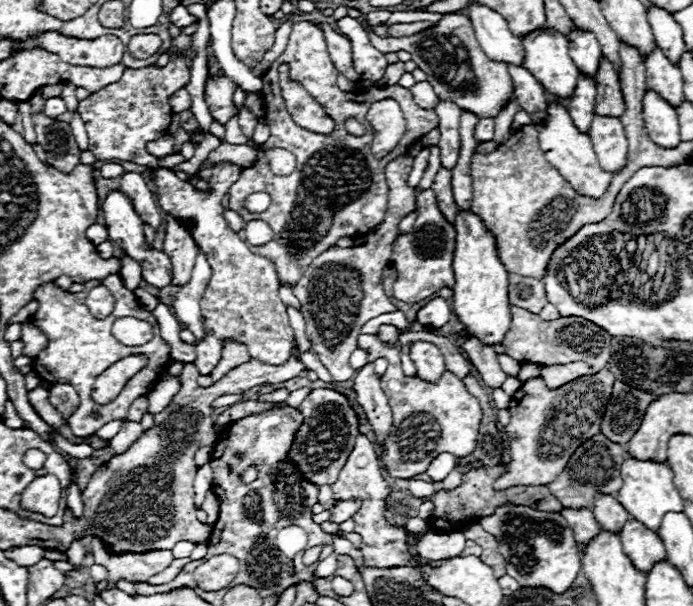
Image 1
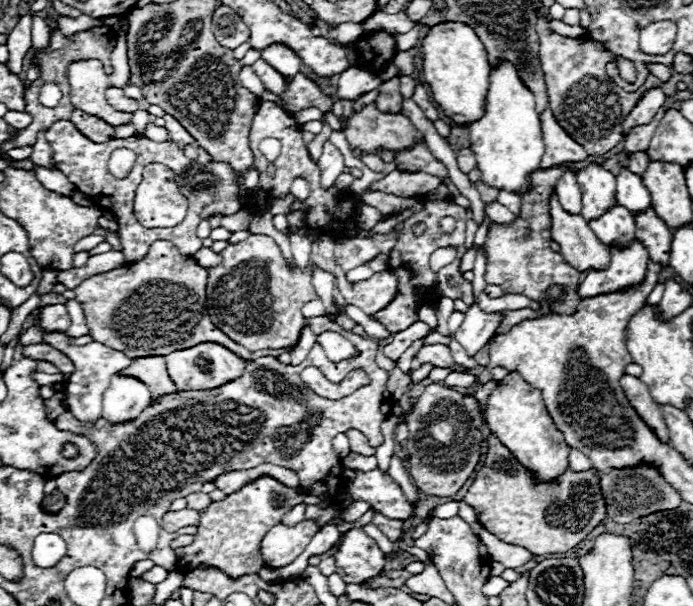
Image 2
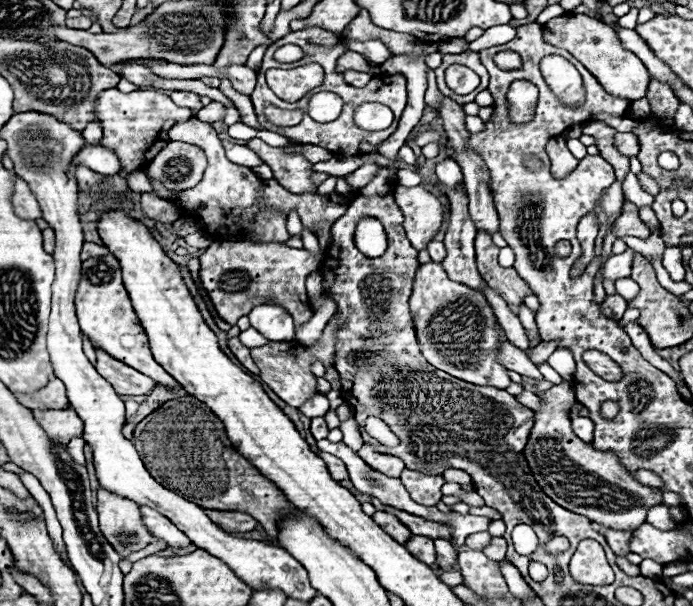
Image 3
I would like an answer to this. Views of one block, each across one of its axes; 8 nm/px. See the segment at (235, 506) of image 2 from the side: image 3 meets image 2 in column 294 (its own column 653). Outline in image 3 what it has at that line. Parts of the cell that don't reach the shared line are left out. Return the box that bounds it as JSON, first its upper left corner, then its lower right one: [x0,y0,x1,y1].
[524,380,662,528]

